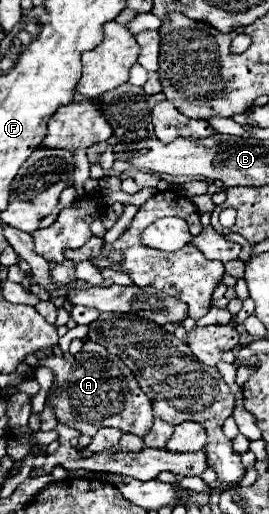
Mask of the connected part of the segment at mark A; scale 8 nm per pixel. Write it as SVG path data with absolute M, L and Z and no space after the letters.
M88 339L82 349L70 357L56 357L52 351L38 353L38 365L58 371L58 389L52 395L52 409L60 423L90 437L96 435L100 427L114 427L138 437L144 437L152 429L152 401L144 395L134 373L122 363L122 359L108 353L98 343Z

